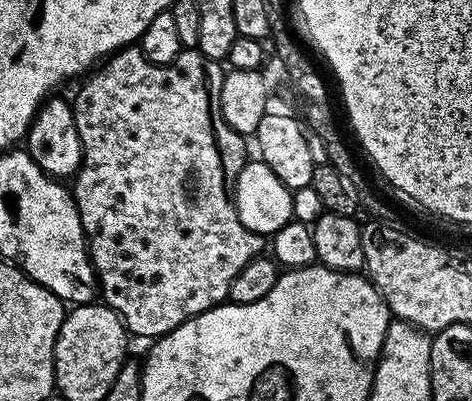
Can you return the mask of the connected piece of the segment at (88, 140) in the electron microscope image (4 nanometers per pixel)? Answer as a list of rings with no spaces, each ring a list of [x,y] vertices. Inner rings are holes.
[[[132,45],[114,52],[94,74],[87,77],[92,77],[92,79],[84,78],[82,80],[84,83],[80,85],[75,99],[73,98],[75,124],[77,133],[81,137],[83,150],[83,164],[73,176],[73,182],[75,182],[73,194],[77,213],[81,217],[83,232],[87,238],[87,251],[95,267],[97,287],[101,292],[102,302],[112,307],[122,317],[123,326],[128,332],[132,336],[140,335],[141,338],[147,339],[146,341],[154,341],[162,335],[168,335],[186,319],[205,313],[210,307],[219,306],[230,296],[231,282],[237,277],[237,273],[241,273],[245,265],[260,258],[265,251],[264,236],[257,234],[256,231],[245,229],[245,225],[241,225],[235,208],[235,182],[243,164],[248,162],[249,155],[247,155],[246,145],[243,144],[246,143],[244,136],[237,134],[221,113],[221,85],[225,71],[224,68],[219,67],[222,67],[220,60],[205,57],[197,49],[180,51],[173,62],[162,67],[156,63],[150,63],[138,46]]]

